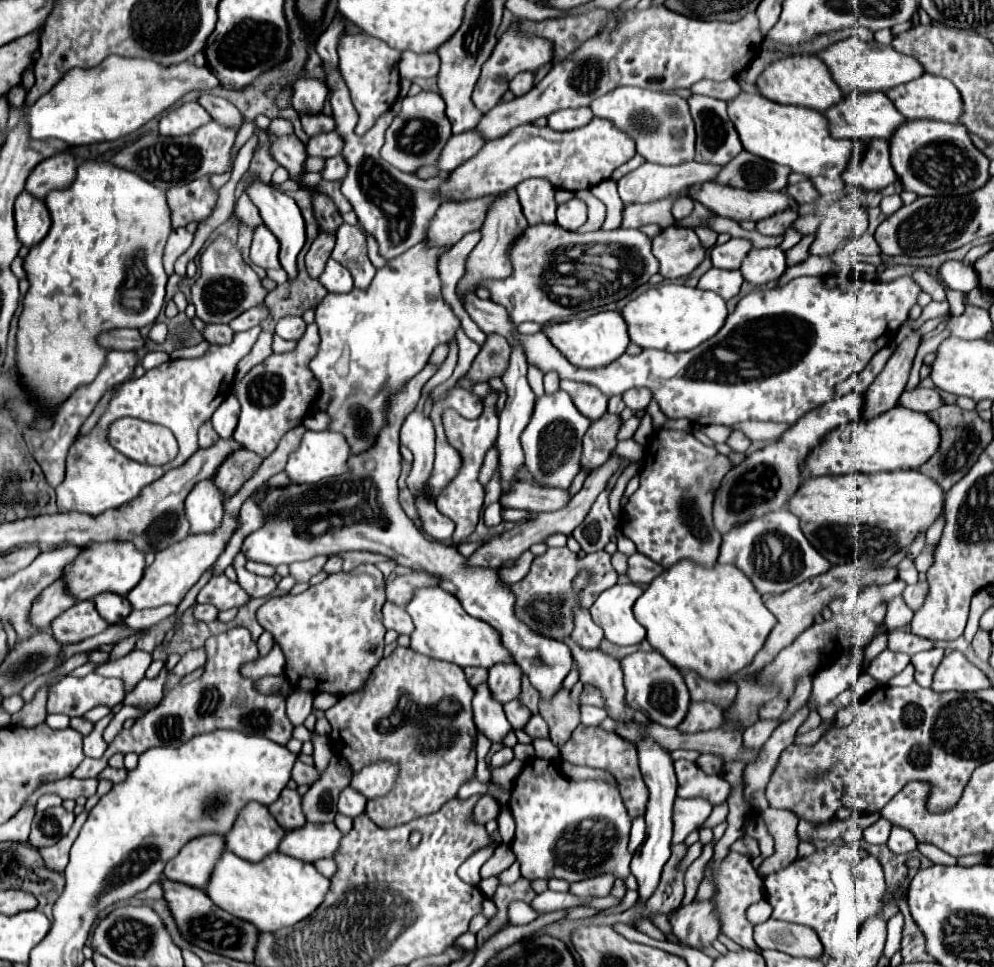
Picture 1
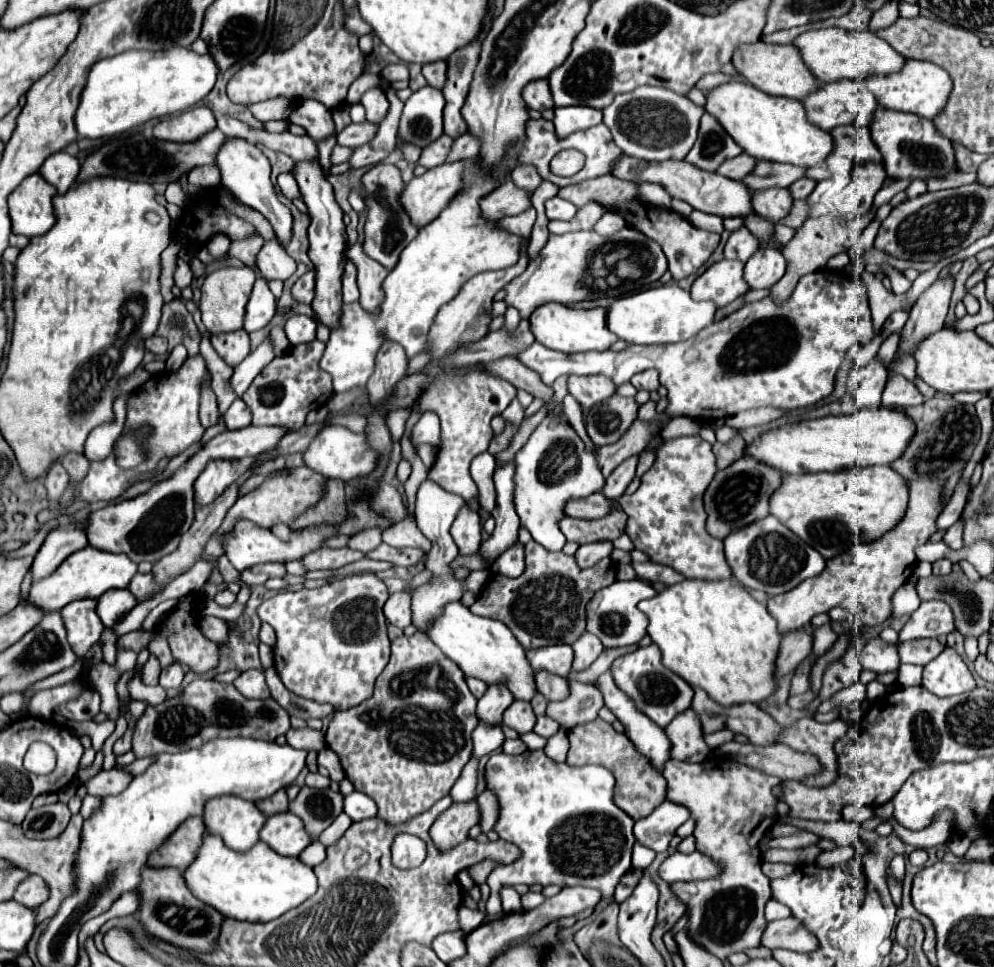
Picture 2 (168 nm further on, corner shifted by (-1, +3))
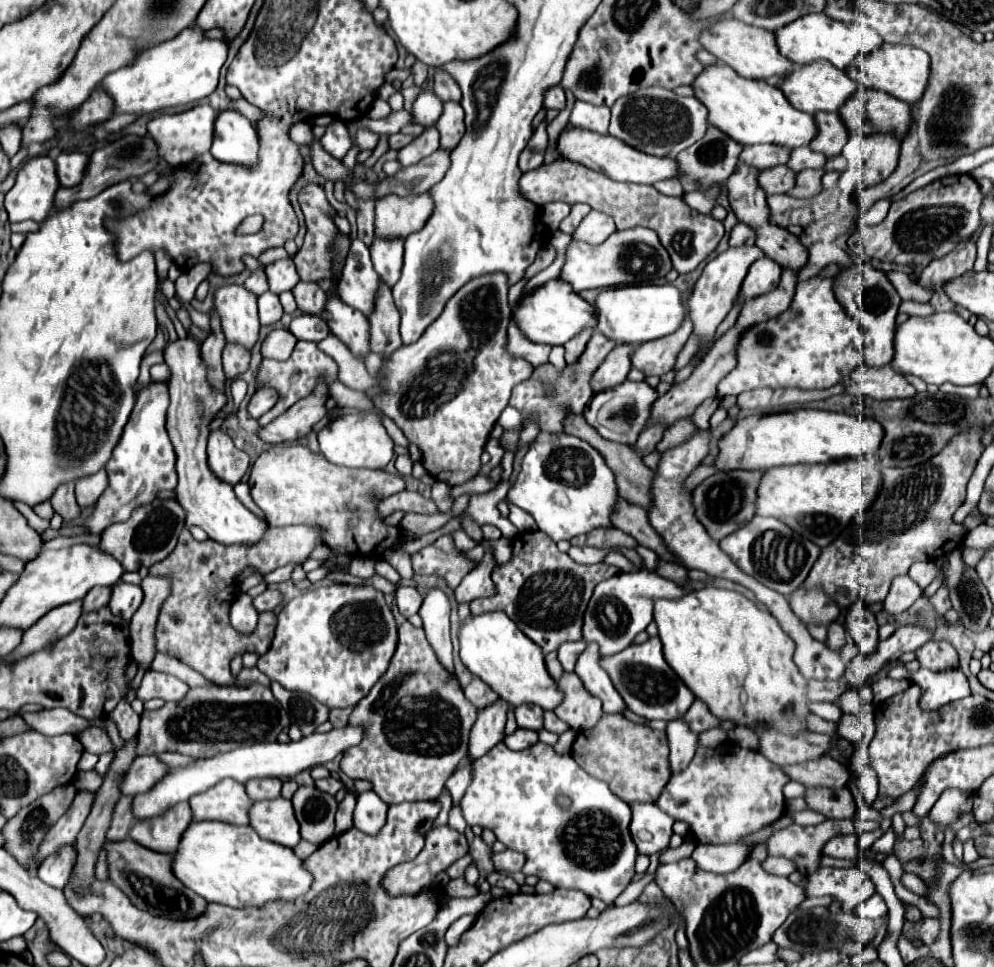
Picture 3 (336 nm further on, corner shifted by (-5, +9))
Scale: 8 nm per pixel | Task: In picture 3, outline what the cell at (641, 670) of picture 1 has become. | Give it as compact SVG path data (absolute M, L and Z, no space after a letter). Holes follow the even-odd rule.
M651 637L641 645L629 645L627 649L615 655L603 657L601 665L609 673L625 705L643 719L663 719L663 721L681 719L695 699L691 689L679 679L679 675L665 661L659 637Z

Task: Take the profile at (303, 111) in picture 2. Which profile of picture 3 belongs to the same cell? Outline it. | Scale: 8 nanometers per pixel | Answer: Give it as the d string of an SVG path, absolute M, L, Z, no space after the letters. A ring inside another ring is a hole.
M333 119L333 121L325 127L325 135L321 137L321 145L323 145L325 151L329 151L335 159L343 159L345 153L351 149L351 137L349 137L349 131L347 131L345 123L341 123L339 119Z

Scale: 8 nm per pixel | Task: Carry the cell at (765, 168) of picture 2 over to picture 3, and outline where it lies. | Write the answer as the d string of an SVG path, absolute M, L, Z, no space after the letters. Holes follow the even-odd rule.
M799 147L799 149L791 151L787 167L791 171L799 173L803 169L821 169L825 161L827 161L827 157L823 157L823 153L815 153L809 147Z

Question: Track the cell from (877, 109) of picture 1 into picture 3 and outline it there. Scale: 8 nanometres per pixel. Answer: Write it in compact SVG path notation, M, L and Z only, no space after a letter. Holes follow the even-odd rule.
M815 61L813 65L799 65L781 85L781 91L785 93L789 103L795 109L805 111L809 115L815 115L819 111L839 113L839 109L849 101L849 97L855 95L859 89L861 87L855 81L851 81L851 77L847 77L845 71L835 69L827 61Z

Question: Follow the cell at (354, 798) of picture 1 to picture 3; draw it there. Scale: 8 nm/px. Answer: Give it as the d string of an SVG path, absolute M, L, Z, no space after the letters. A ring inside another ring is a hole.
M363 791L357 795L353 825L363 833L377 833L385 825L387 809L387 803L375 791Z

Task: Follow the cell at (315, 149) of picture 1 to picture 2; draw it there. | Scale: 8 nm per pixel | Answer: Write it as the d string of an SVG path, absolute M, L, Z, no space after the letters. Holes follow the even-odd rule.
M369 121L351 123L337 135L337 143L355 149L355 147L361 147L361 145L369 143L375 135L377 135L377 125L375 123L369 123Z

